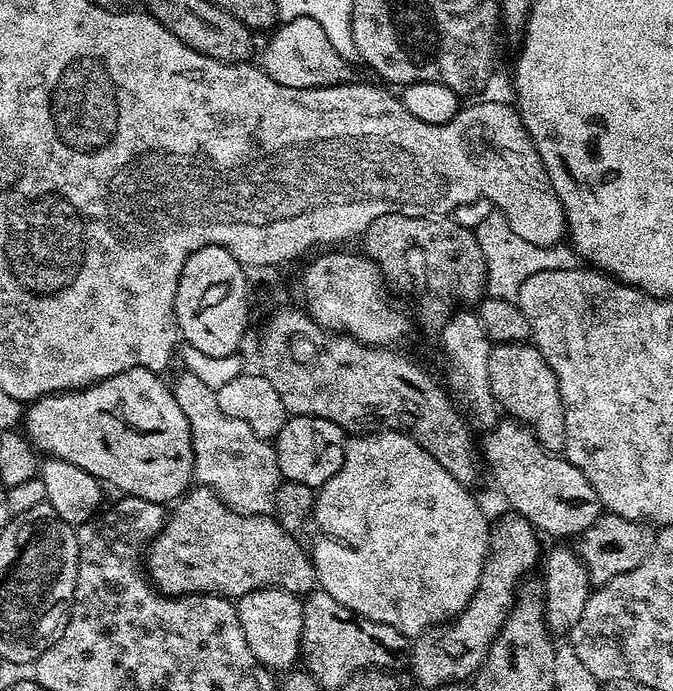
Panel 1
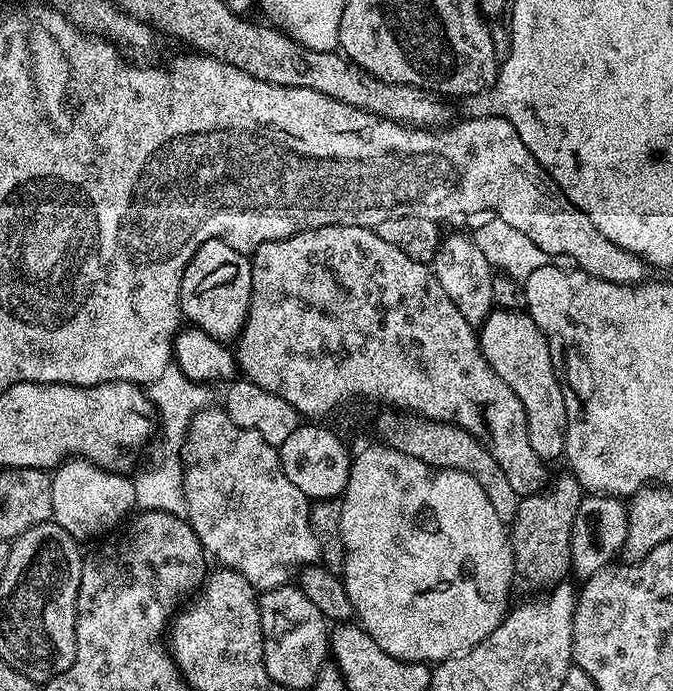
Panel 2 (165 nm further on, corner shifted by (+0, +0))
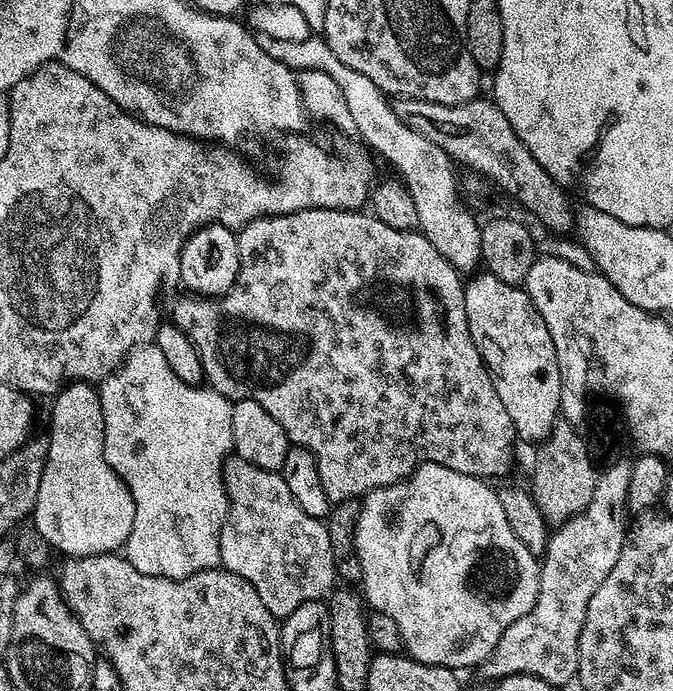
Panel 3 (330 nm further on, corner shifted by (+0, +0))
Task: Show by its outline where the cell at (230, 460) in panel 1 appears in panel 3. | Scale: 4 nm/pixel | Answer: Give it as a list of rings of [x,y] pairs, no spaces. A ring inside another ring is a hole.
[[[233,454],[225,460],[224,488],[228,492],[228,516],[220,527],[220,563],[223,568],[238,574],[238,578],[246,578],[246,582],[258,590],[262,606],[277,618],[294,614],[298,606],[311,600],[323,601],[338,580],[327,523],[321,517],[306,514],[306,510],[294,502],[294,494],[290,494],[279,472],[262,470],[241,456]]]

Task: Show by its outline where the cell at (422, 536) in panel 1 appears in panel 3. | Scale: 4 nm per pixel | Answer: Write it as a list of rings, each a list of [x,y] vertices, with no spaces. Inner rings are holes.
[[[423,464],[398,483],[376,488],[359,501],[360,513],[356,519],[356,557],[360,563],[359,583],[364,584],[362,595],[371,611],[386,614],[389,618],[394,618],[394,622],[398,622],[398,630],[402,634],[404,643],[403,651],[413,660],[423,664],[433,664],[453,670],[472,668],[475,664],[476,667],[483,665],[498,646],[502,634],[506,634],[506,630],[514,626],[518,618],[530,614],[538,598],[541,561],[530,550],[526,550],[522,542],[518,542],[514,530],[510,530],[510,522],[506,522],[499,491],[495,487],[492,489],[488,484],[491,483],[487,479],[458,474],[458,470],[450,470],[450,466]]]

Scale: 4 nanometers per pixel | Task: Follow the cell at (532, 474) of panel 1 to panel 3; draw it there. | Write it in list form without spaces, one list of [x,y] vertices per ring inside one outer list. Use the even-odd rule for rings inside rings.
[[[303,208],[290,214],[281,216],[263,216],[254,222],[250,222],[244,228],[239,229],[236,237],[238,242],[238,254],[240,255],[240,269],[238,278],[230,290],[221,296],[198,296],[195,294],[183,294],[172,304],[172,320],[178,327],[184,331],[184,336],[190,343],[196,347],[196,356],[200,359],[200,368],[204,371],[207,387],[213,388],[218,394],[222,394],[227,400],[233,402],[237,400],[253,400],[286,430],[289,441],[297,448],[308,448],[310,454],[318,462],[318,478],[322,478],[322,490],[326,490],[326,498],[333,505],[338,505],[343,500],[356,500],[373,492],[376,488],[390,486],[409,476],[418,466],[423,464],[437,464],[438,466],[450,466],[450,470],[458,470],[458,474],[467,476],[478,476],[481,478],[493,478],[492,476],[504,476],[512,468],[512,451],[518,445],[518,437],[514,430],[514,422],[510,422],[510,414],[506,414],[506,406],[502,406],[502,398],[498,398],[498,390],[494,390],[492,375],[488,372],[488,367],[484,364],[484,359],[478,354],[478,346],[474,346],[474,338],[470,338],[470,326],[466,322],[466,306],[464,305],[464,284],[462,283],[461,273],[456,268],[434,250],[432,243],[424,237],[423,232],[419,230],[404,231],[386,226],[385,222],[380,222],[378,217],[369,214],[364,210],[349,210],[346,208]]]

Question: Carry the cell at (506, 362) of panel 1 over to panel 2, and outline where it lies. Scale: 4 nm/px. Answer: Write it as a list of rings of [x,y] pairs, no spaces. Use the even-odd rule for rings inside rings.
[[[496,308],[479,325],[478,339],[486,362],[518,394],[518,402],[526,410],[526,422],[530,434],[530,447],[545,462],[560,460],[566,442],[566,402],[562,398],[557,365],[552,365],[554,355],[542,330],[527,311],[515,308]]]

